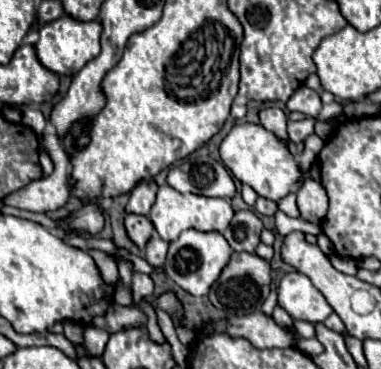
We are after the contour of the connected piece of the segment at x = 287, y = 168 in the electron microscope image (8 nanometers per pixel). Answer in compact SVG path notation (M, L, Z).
M236 123L230 133L222 139L220 159L230 169L230 173L240 181L248 183L260 197L278 201L292 191L298 191L302 185L302 173L290 155L288 147L262 125L256 123Z

